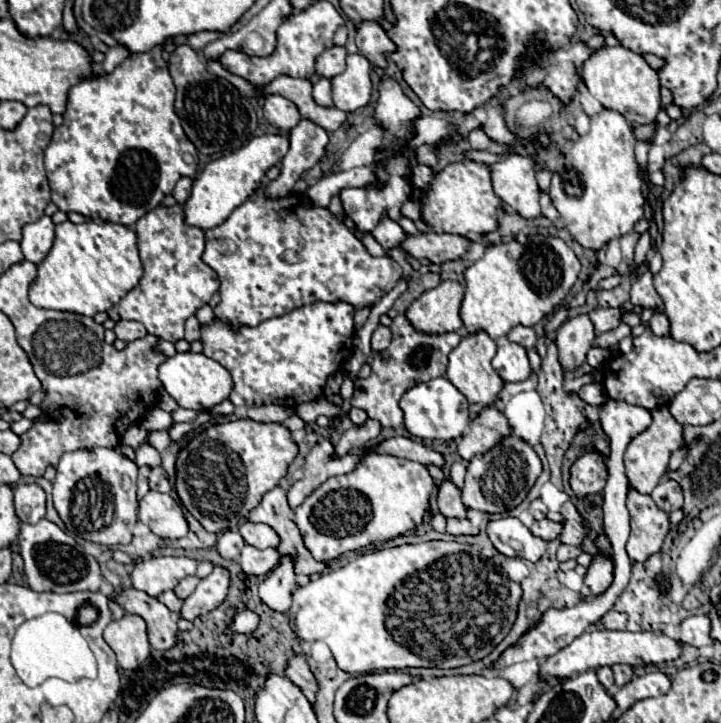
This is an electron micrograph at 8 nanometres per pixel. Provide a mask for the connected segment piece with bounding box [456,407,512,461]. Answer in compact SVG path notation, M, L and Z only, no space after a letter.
M484 407L484 411L470 421L456 451L462 459L470 461L474 455L490 451L500 439L510 435L510 431L506 417L496 407Z

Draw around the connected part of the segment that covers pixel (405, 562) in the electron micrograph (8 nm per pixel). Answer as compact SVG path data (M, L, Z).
M428 541L416 545L386 547L374 553L360 555L342 569L320 575L308 585L298 587L294 591L294 601L290 607L290 623L300 639L324 641L330 647L338 667L350 675L412 667L450 669L480 661L490 655L490 651L498 643L502 643L502 639L508 635L516 621L520 597L522 587L510 581L498 565L484 561L480 553L474 551L472 557L468 553L468 545L460 545L456 541Z

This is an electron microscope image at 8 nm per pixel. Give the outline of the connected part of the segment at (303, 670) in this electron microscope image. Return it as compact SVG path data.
M292 655L284 667L284 673L286 677L298 685L302 691L308 691L308 693L316 693L318 689L318 683L314 679L314 675L310 673L310 667L306 663L306 659L302 655Z

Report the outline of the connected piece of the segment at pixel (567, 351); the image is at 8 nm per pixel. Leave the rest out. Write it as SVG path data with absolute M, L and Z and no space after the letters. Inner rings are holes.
M588 313L576 315L562 323L562 327L558 329L556 345L560 353L560 363L566 371L576 369L584 363L586 353L594 343L594 337L596 331L592 327L592 321L588 319Z

